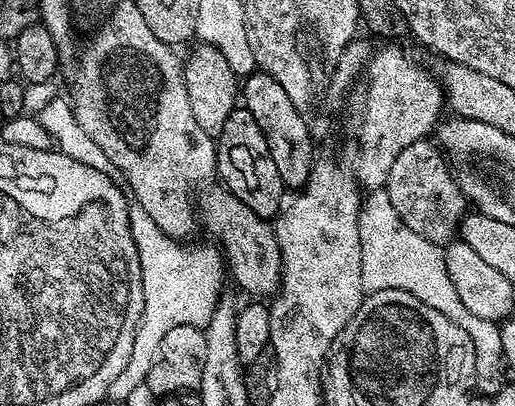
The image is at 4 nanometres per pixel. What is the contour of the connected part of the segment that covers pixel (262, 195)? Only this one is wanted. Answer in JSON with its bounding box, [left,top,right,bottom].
[216,109,286,219]

